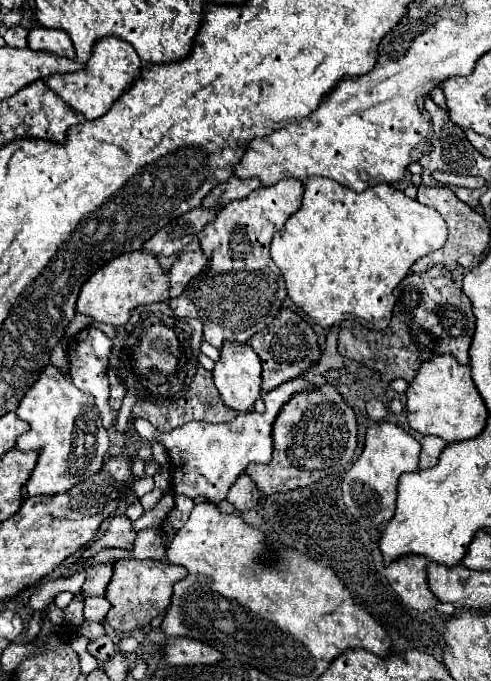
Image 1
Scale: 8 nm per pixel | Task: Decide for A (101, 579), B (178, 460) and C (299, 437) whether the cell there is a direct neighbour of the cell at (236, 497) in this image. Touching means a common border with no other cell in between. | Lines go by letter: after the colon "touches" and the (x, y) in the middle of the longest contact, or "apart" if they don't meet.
A: apart
B: touches (232, 483)
C: touches (255, 483)

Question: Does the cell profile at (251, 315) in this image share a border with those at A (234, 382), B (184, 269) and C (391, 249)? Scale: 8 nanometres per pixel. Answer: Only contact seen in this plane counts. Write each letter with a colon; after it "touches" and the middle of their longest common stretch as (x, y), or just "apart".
A: touches (233, 340)
B: touches (195, 276)
C: touches (281, 230)

